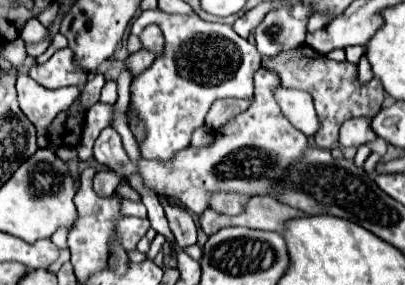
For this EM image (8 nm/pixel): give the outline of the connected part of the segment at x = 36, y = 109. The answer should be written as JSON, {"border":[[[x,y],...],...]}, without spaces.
{"border":[[[29,74],[17,76],[17,94],[23,114],[37,128],[37,144],[39,148],[47,146],[47,130],[59,112],[69,110],[69,106],[79,98],[81,90],[77,86],[49,90],[37,84]]]}

